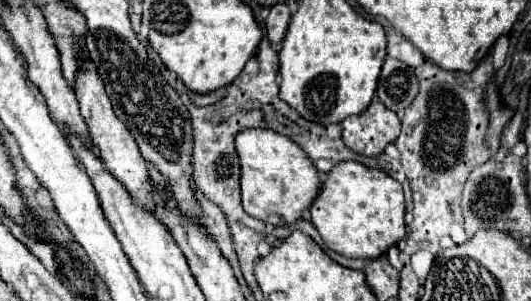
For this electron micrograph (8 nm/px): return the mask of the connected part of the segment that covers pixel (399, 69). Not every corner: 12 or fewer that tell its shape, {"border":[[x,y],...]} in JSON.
{"border":[[388,56],[376,88],[378,100],[404,112],[416,94],[414,70]]}

